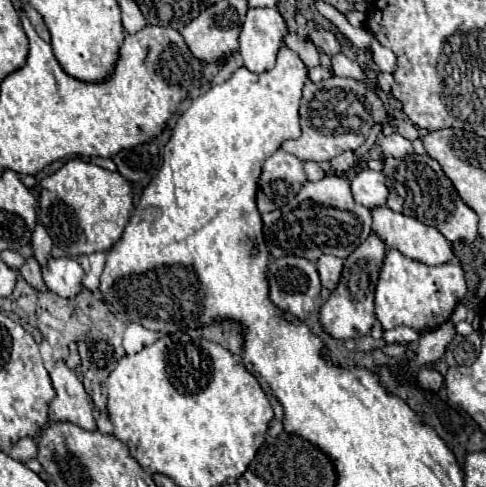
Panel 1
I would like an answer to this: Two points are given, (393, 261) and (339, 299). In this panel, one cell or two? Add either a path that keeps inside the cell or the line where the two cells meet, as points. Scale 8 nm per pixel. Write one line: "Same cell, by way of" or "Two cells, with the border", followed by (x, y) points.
Two cells, with the border (378, 322), (375, 313), (375, 289), (378, 281), (378, 276), (380, 270), (382, 269), (382, 264), (384, 261), (385, 247)

